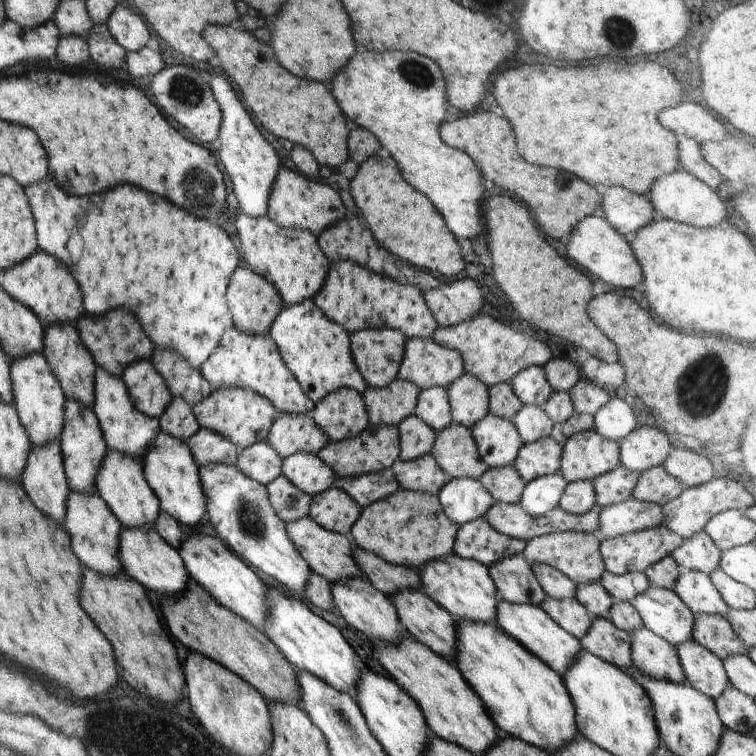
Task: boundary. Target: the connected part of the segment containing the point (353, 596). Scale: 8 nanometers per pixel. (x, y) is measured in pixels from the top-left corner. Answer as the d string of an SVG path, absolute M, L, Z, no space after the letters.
M364 576L334 583L331 585L331 589L333 605L337 613L350 624L350 628L361 630L370 640L376 639L395 645L401 641L402 637L406 636L390 596L375 589Z

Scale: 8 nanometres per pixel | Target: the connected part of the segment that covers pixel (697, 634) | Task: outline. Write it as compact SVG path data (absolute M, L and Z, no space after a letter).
M700 613L694 616L692 638L698 642L699 645L711 650L722 660L734 655L748 654L749 649L746 648L745 642L734 632L726 617L706 613Z

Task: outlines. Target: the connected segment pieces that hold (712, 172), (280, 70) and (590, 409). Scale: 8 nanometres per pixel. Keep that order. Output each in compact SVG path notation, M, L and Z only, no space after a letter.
M678 138L678 148L680 148L680 162L684 166L684 170L699 178L704 184L710 188L717 189L723 182L721 174L710 163L702 158L700 152L700 144L692 138Z
M206 25L203 30L206 42L215 50L215 54L222 61L222 70L227 78L232 78L242 96L246 99L245 106L250 108L254 118L270 130L276 138L290 140L294 144L300 144L308 148L314 155L320 167L328 166L333 171L338 171L339 166L348 161L349 152L347 147L349 130L348 120L342 112L337 100L330 92L330 87L326 88L320 82L310 82L304 78L298 78L288 72L277 60L269 43L258 41L254 34L238 25Z
M581 378L570 390L573 409L578 414L596 414L609 400L608 393L593 381Z

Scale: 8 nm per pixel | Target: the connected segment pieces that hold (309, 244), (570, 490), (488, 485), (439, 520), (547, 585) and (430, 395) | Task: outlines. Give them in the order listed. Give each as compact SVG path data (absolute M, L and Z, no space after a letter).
M242 212L236 218L236 230L245 262L254 272L274 284L287 305L313 299L322 288L332 264L322 252L315 234L304 229L280 226L270 220L267 214L252 218Z
M581 480L567 483L559 500L559 507L567 513L581 515L596 505L593 481Z
M514 465L487 467L479 479L495 501L506 504L518 503L526 486Z
M400 487L396 492L365 506L352 525L352 543L393 565L420 569L425 562L446 558L453 552L459 526L443 511L436 495Z
M536 563L531 569L538 579L542 590L548 596L555 599L576 596L577 584L570 580L563 572L544 563Z
M430 387L420 390L413 413L431 426L436 433L446 428L453 422L447 389Z

